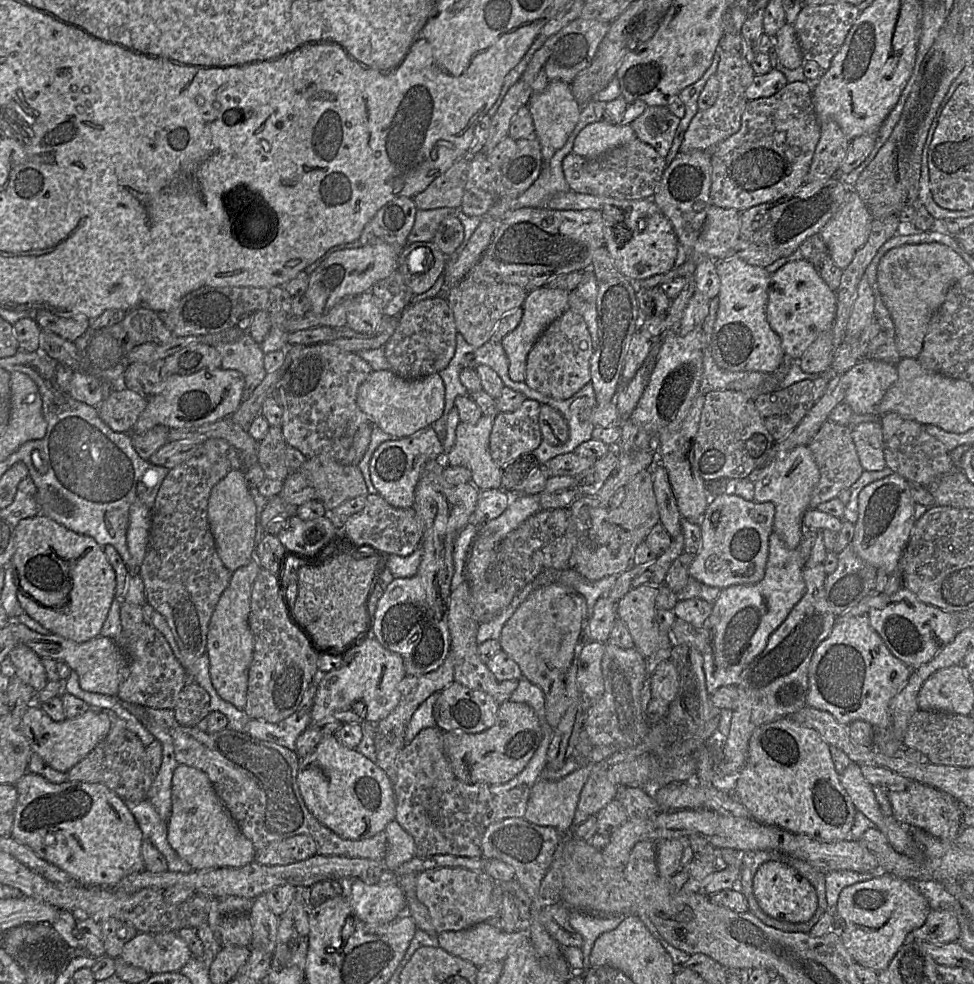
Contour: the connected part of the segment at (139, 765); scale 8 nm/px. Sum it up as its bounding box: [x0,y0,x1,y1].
[67,708,155,802]

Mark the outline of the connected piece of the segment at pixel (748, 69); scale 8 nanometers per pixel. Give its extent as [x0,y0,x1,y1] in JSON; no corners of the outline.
[679,52,755,153]

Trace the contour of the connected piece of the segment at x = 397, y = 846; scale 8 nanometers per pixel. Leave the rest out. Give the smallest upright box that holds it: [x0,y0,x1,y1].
[383,821,415,872]

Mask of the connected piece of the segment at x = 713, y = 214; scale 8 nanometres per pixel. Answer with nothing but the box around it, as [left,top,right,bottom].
[632,205,740,291]

